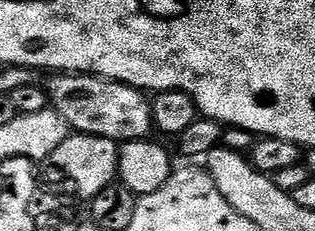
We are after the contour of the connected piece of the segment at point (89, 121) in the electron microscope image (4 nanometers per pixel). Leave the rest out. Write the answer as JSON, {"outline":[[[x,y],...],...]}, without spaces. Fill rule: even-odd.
{"outline":[[[56,74],[46,84],[51,107],[68,124],[73,133],[85,136],[97,136],[117,142],[129,140],[146,140],[153,135],[152,106],[149,97],[138,88],[128,84],[119,84],[116,80],[106,80],[102,76],[87,74]]]}

